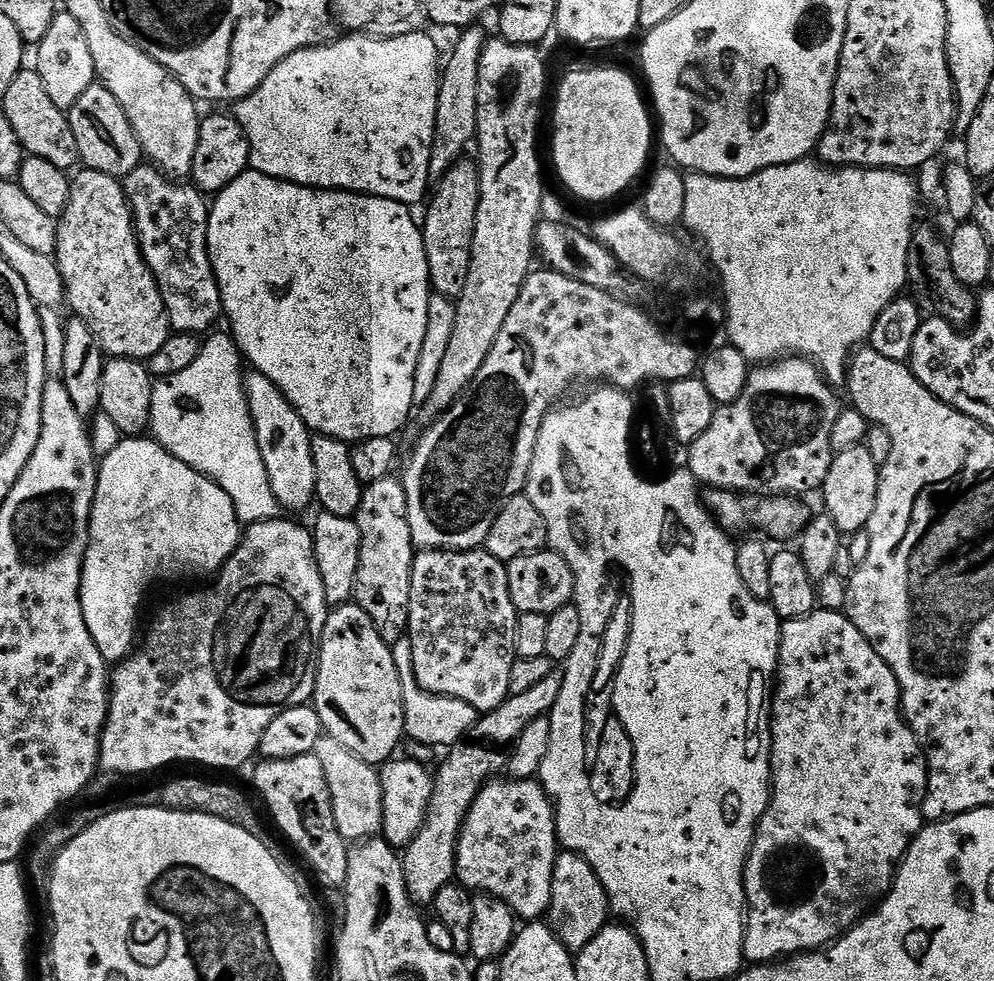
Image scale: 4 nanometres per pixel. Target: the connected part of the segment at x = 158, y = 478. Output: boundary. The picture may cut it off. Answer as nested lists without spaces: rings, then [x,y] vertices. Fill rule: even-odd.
[[[124,438],[121,441],[98,464],[96,497],[92,503],[88,549],[80,583],[82,618],[86,618],[86,630],[90,630],[90,638],[94,638],[106,662],[124,660],[133,651],[138,640],[136,623],[140,620],[144,595],[159,576],[164,580],[172,580],[175,576],[211,577],[232,557],[242,535],[234,502],[222,486],[174,458],[155,439]]]

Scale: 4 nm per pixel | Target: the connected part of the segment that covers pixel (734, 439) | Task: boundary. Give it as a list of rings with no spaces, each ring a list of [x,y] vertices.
[[[800,354],[777,358],[748,373],[748,381],[740,397],[717,407],[706,430],[687,449],[687,471],[701,485],[727,488],[741,494],[801,494],[823,489],[824,479],[832,465],[833,451],[830,430],[838,422],[842,407],[837,389],[824,378],[811,360]]]

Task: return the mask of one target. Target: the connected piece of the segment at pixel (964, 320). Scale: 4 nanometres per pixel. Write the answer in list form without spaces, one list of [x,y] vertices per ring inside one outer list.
[[[917,227],[913,231],[908,251],[908,284],[911,295],[925,313],[953,324],[955,328],[967,329],[978,315],[977,293],[958,282],[958,274],[954,274],[954,266],[950,266],[948,240],[940,237],[936,228]]]

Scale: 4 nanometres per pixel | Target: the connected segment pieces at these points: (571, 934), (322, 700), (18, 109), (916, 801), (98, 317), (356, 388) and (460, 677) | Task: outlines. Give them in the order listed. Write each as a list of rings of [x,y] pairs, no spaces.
[[[561,851],[556,857],[552,875],[550,909],[550,923],[557,938],[567,946],[569,952],[578,954],[606,927],[609,920],[608,895],[598,874],[594,874],[594,866],[590,866],[590,862],[586,862],[586,858],[577,852]]]
[[[354,602],[333,607],[328,613],[328,621],[318,641],[314,707],[325,733],[342,742],[346,750],[354,750],[354,754],[358,754],[358,758],[367,764],[387,764],[397,755],[405,739],[403,688],[394,654],[382,634],[378,634],[374,622],[370,622],[370,614],[366,614],[366,610]]]
[[[22,70],[16,75],[14,82],[10,82],[10,90],[6,90],[2,97],[2,110],[10,126],[14,126],[14,134],[27,155],[46,158],[54,162],[54,166],[65,170],[77,167],[74,130],[70,126],[65,109],[50,102],[50,94],[46,94],[46,86],[35,70]]]
[[[817,610],[811,612],[808,616],[803,616],[797,620],[785,620],[780,626],[780,667],[778,669],[778,683],[774,688],[774,699],[770,709],[772,718],[772,782],[770,785],[771,796],[768,801],[768,809],[764,811],[764,816],[760,820],[760,825],[756,828],[756,836],[752,839],[752,848],[748,852],[748,857],[744,863],[744,899],[746,901],[746,927],[744,930],[744,959],[753,965],[767,964],[769,962],[779,961],[781,958],[791,958],[797,954],[811,952],[813,950],[823,949],[831,945],[845,930],[852,928],[865,915],[866,907],[864,903],[867,900],[879,902],[884,899],[889,888],[892,887],[893,880],[896,879],[896,870],[901,860],[908,852],[910,838],[917,836],[920,829],[924,827],[924,799],[928,793],[928,761],[924,759],[924,749],[920,747],[920,741],[912,732],[912,727],[904,720],[904,714],[900,706],[900,687],[898,678],[894,678],[894,670],[882,662],[882,658],[870,646],[870,642],[850,622],[844,612],[826,612]]]
[[[93,168],[83,171],[75,173],[70,202],[57,223],[54,259],[64,279],[67,307],[94,330],[109,357],[147,362],[170,335],[164,299],[140,253],[123,183]]]
[[[255,170],[243,172],[238,178],[234,178],[231,182],[225,184],[215,195],[216,201],[214,199],[211,201],[208,210],[208,253],[218,282],[222,312],[226,320],[228,316],[229,326],[227,325],[227,327],[230,329],[232,339],[240,347],[243,359],[247,363],[249,360],[253,364],[251,367],[255,371],[262,373],[266,378],[270,378],[270,382],[274,382],[274,386],[278,386],[278,390],[282,390],[282,394],[288,399],[290,406],[294,406],[294,410],[298,410],[302,422],[306,422],[306,426],[313,433],[322,436],[333,436],[339,440],[349,442],[365,440],[366,438],[382,438],[383,436],[395,437],[397,435],[396,431],[407,422],[408,415],[414,411],[414,370],[418,370],[418,354],[422,354],[422,342],[426,339],[426,314],[428,313],[428,298],[430,295],[424,234],[417,217],[416,220],[412,217],[413,209],[409,205],[399,204],[390,198],[365,196],[362,192],[338,192],[326,188],[303,188],[300,184],[291,184],[288,180],[276,180],[273,176],[267,176]]]
[[[483,547],[466,548],[457,550],[454,548],[426,548],[417,551],[414,558],[414,566],[410,574],[410,614],[408,615],[407,640],[413,648],[414,677],[420,690],[432,695],[449,696],[452,699],[468,703],[479,714],[494,710],[502,706],[509,698],[510,670],[514,670],[514,662],[518,659],[516,655],[516,622],[518,613],[514,602],[510,598],[510,582],[508,581],[508,566],[505,561],[494,558]]]

